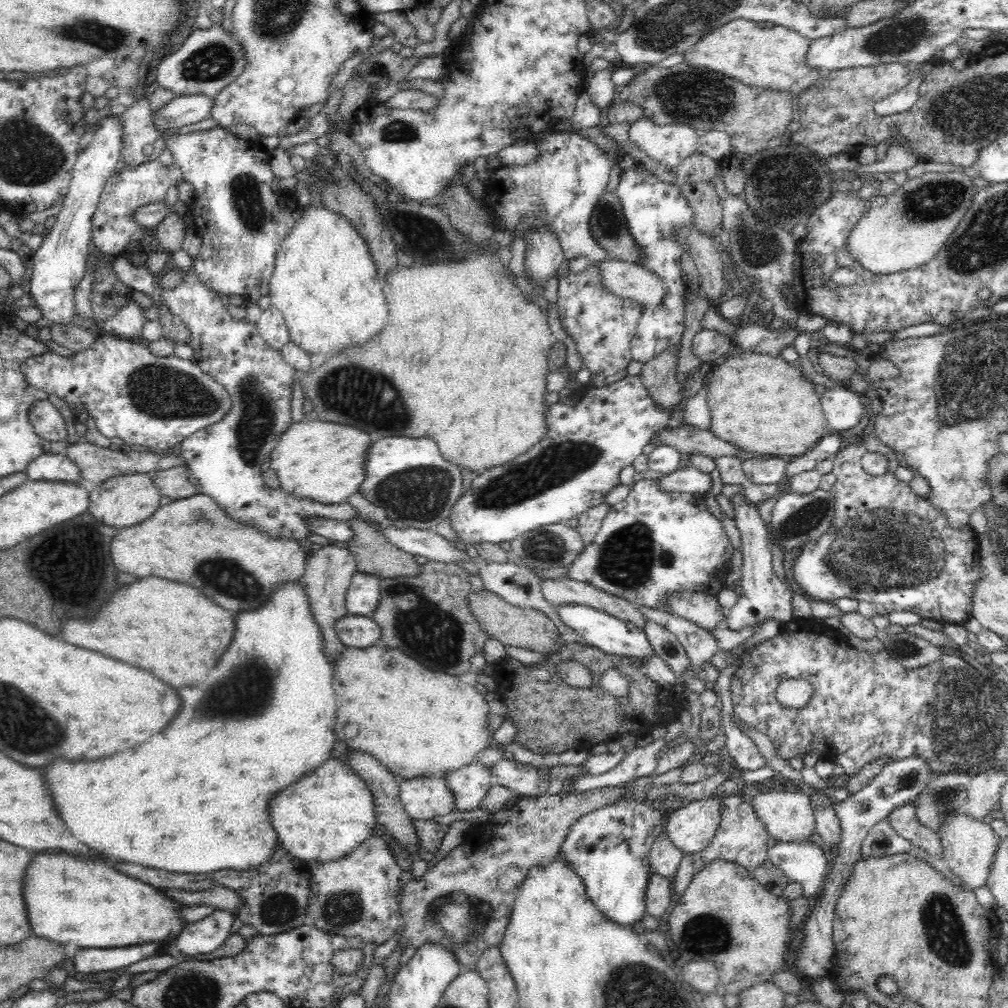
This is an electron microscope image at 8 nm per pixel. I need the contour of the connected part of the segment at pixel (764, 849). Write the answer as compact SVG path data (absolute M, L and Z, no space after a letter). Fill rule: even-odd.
M752 785L746 787L745 790L738 790L732 795L721 795L721 813L720 824L714 832L714 838L710 840L708 846L699 853L685 854L681 860L680 866L675 874L673 892L681 897L687 886L692 880L692 876L698 874L698 871L704 870L704 867L712 861L726 861L726 863L734 863L742 866L746 871L754 872L762 863L764 863L769 854L770 849L767 847L768 839L770 838L768 829L763 822L757 817L752 798L756 796L759 790ZM749 795L751 800L746 802L745 796Z

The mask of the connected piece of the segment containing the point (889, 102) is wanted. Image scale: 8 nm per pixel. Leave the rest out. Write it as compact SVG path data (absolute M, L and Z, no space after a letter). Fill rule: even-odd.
M918 72L912 75L913 78L907 86L874 104L876 115L891 116L892 114L904 114L908 110L912 110L919 99L919 87L923 82L923 77Z

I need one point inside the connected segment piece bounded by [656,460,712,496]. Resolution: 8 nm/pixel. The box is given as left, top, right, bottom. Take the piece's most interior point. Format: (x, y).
(688, 480)

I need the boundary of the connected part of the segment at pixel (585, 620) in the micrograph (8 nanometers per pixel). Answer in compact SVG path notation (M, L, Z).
M580 604L559 605L555 610L566 628L578 633L578 636L582 637L588 646L597 648L609 655L619 654L620 657L650 659L653 656L652 645L646 638L646 633L635 627L634 623L624 622L605 612Z

